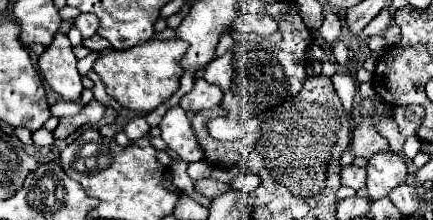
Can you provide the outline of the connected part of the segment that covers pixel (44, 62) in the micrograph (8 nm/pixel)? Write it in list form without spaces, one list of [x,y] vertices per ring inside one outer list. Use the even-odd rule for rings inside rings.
[[[57,33],[53,43],[39,57],[39,69],[45,83],[65,101],[79,101],[83,85],[77,71],[77,59],[67,35]]]

